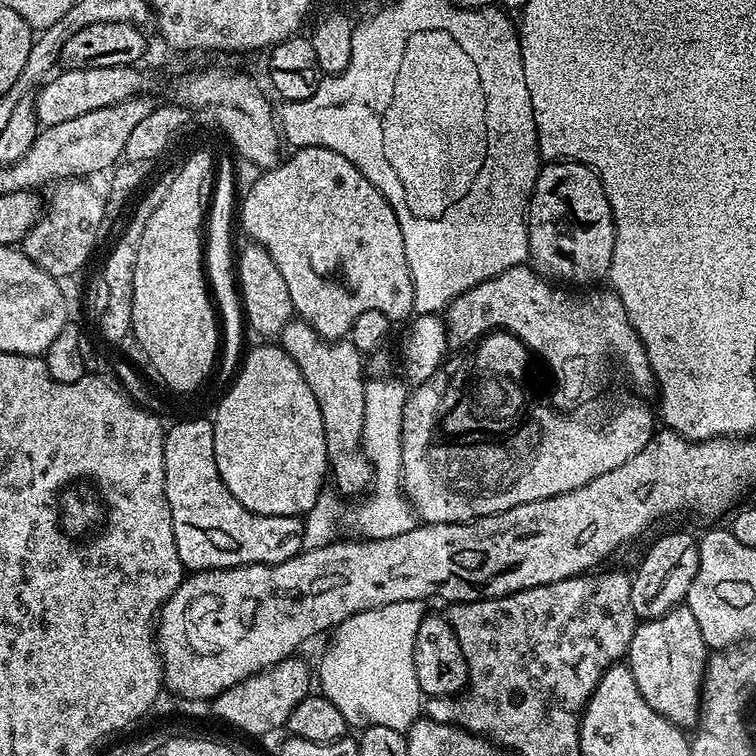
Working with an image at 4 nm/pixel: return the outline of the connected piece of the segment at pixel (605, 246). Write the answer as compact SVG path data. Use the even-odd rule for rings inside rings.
M553 160L545 163L540 169L538 178L536 179L536 185L532 191L532 197L528 199L528 255L530 257L531 267L535 268L541 276L548 278L551 277L551 272L556 276L561 276L564 281L572 286L588 286L591 280L604 280L608 274L608 267L612 261L612 255L614 254L614 238L616 237L616 227L614 226L614 218L612 217L612 211L610 210L610 202L606 198L606 190L602 186L602 182L596 173L588 167L587 164L580 164L577 160Z

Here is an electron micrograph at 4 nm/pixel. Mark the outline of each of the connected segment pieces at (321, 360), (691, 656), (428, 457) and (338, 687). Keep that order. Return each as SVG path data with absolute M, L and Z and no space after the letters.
M299 318L288 321L280 331L278 344L286 354L290 354L290 358L294 358L298 370L302 370L302 378L306 378L306 386L310 386L314 393L318 410L322 410L322 430L326 438L330 480L336 483L335 491L356 497L367 493L374 479L374 465L360 447L362 422L366 412L366 364L362 354L352 345L351 340L326 340Z
M681 606L670 609L657 620L637 623L626 663L648 705L677 728L692 730L702 714L702 683L709 655L710 649L704 643L702 630L698 630L694 614L690 614L687 606Z
M449 355L428 381L415 385L404 407L402 483L404 495L423 523L466 524L514 506L566 494L566 490L578 490L602 474L610 474L622 462L630 462L652 441L658 424L653 409L651 412L640 400L628 400L613 408L597 402L585 402L571 410L540 408L524 425L513 427L503 437L504 442L435 444L436 428L438 432L445 415L461 403L460 391L468 372L470 376L469 361L467 364L460 356Z
M422 600L390 602L358 614L342 625L344 640L336 644L336 656L324 656L320 660L318 672L319 691L346 718L353 729L363 730L370 726L390 726L390 730L407 733L413 721L422 716L422 693L418 686L418 674L414 674L414 638L418 626L426 614L426 604Z

